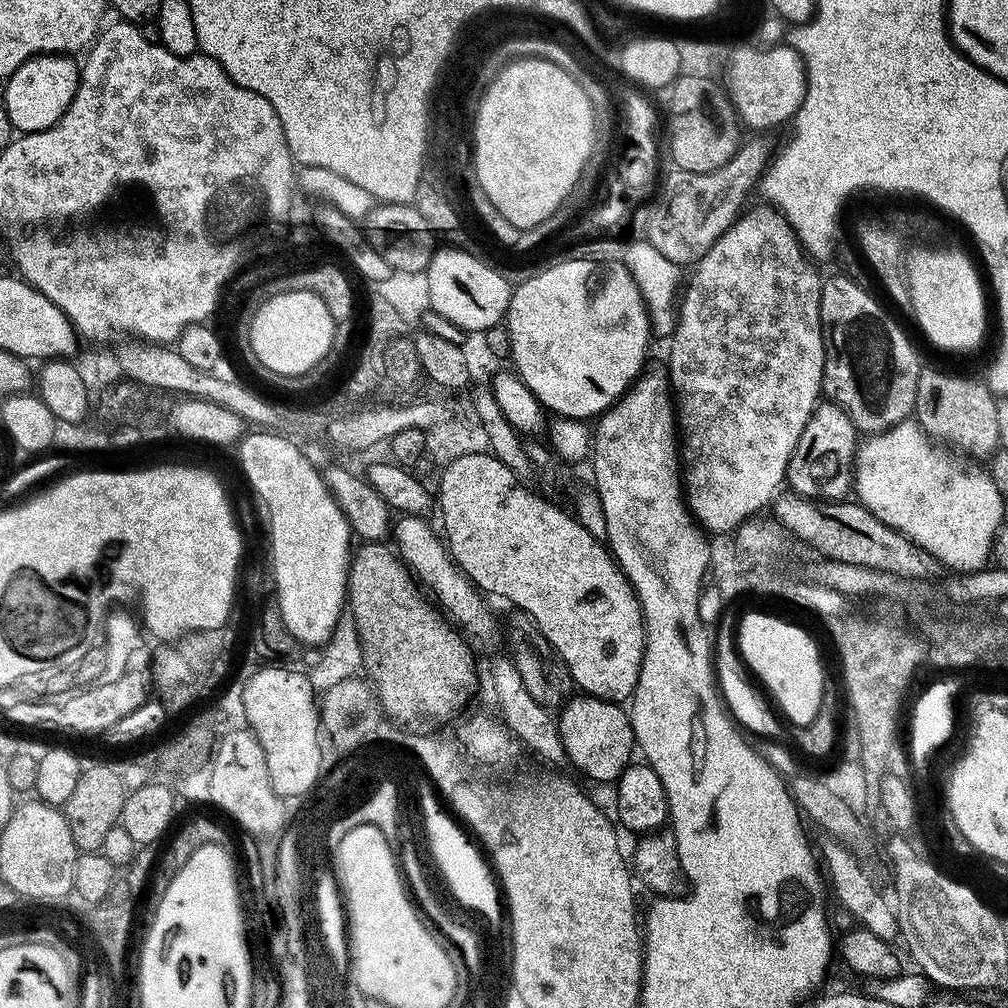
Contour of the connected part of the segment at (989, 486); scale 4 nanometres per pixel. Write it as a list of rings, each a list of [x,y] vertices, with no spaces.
[[[912,418],[903,420],[901,424],[896,424],[892,428],[887,428],[885,432],[877,432],[869,435],[865,440],[868,441],[866,441],[865,444],[863,441],[856,450],[856,471],[854,473],[855,499],[876,515],[886,527],[893,528],[895,531],[900,532],[906,539],[912,540],[913,543],[922,550],[929,552],[940,566],[953,568],[951,571],[956,574],[977,572],[983,569],[985,565],[989,563],[987,560],[990,560],[990,557],[993,555],[996,534],[1005,523],[1004,504],[1006,504],[1006,498],[1000,493],[996,483],[992,481],[991,475],[989,475],[985,469],[984,472],[980,469],[983,467],[977,466],[972,462],[965,462],[955,451],[941,446],[937,441],[933,440],[932,437],[924,433],[923,430],[920,429],[919,424]]]

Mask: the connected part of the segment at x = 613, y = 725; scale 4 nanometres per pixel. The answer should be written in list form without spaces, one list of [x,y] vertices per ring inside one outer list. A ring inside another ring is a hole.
[[[576,694],[559,709],[558,725],[567,763],[585,777],[615,782],[633,763],[636,739],[632,718],[620,708],[619,703],[598,696]]]

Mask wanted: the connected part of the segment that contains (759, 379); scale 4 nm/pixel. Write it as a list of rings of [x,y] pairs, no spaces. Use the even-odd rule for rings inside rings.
[[[771,206],[764,207],[765,208],[752,208],[750,210],[748,208],[728,231],[724,232],[717,238],[714,244],[710,246],[707,254],[695,265],[694,271],[696,271],[696,273],[693,274],[692,281],[690,281],[689,284],[687,281],[686,287],[683,289],[682,299],[678,304],[676,323],[670,332],[672,349],[668,352],[666,367],[668,375],[672,381],[672,390],[674,393],[676,414],[678,417],[678,432],[682,437],[683,493],[686,497],[688,511],[692,513],[693,517],[695,517],[698,521],[700,527],[708,534],[713,534],[712,532],[735,533],[741,524],[747,524],[749,520],[759,517],[761,515],[760,511],[762,511],[764,507],[767,509],[769,505],[773,503],[778,493],[781,491],[782,485],[785,483],[788,474],[790,454],[794,454],[794,446],[798,446],[798,438],[802,438],[802,430],[806,430],[806,422],[812,417],[812,411],[816,409],[817,404],[821,403],[822,400],[822,385],[824,383],[824,331],[822,330],[822,322],[820,321],[820,286],[822,283],[822,276],[819,276],[819,274],[816,273],[817,265],[813,263],[808,253],[805,252],[804,248],[800,245],[800,239],[797,238],[796,231],[788,225],[788,220],[780,213],[780,209],[773,208]]]

